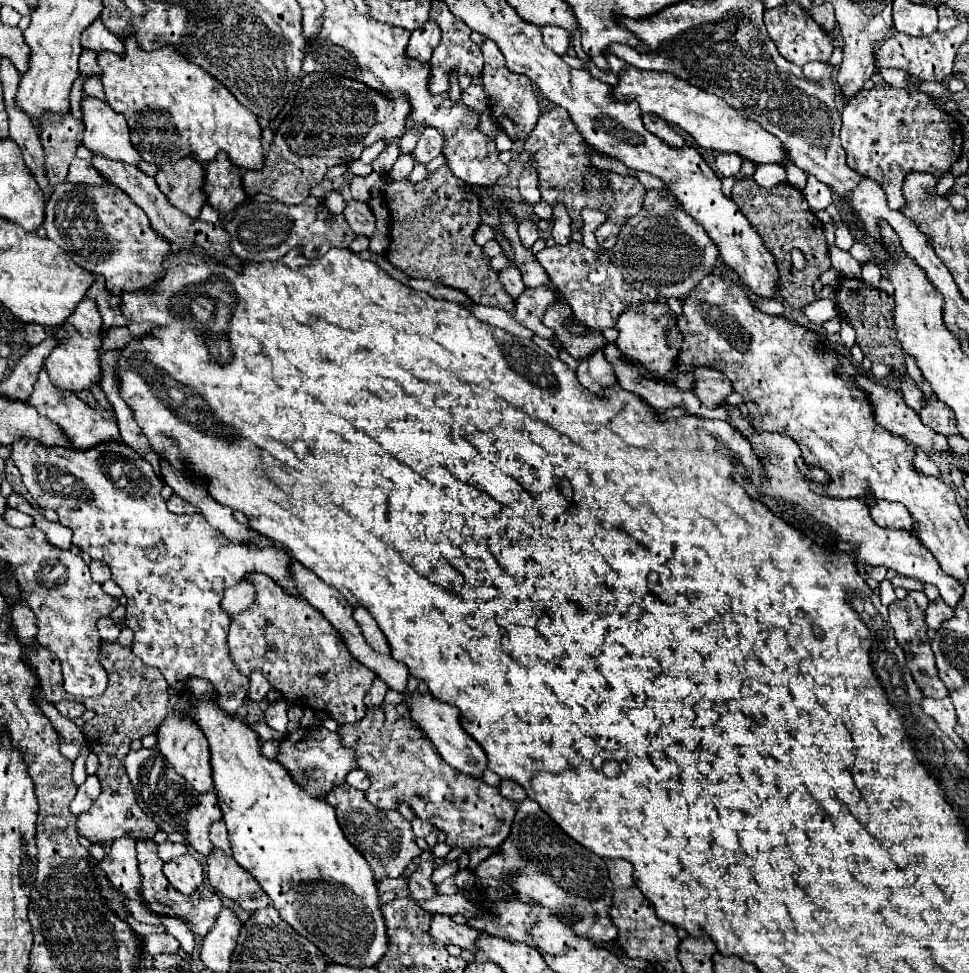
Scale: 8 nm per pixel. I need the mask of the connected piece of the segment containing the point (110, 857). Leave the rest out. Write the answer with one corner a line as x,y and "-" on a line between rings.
121,837
113,841
109,853
99,861
103,875
109,883
129,899
139,899
139,867
135,839

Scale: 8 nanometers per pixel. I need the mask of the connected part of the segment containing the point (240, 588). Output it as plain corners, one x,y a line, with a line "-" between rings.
243,579
225,591
221,599
221,607
225,613
233,617
235,613
241,613
243,609
247,609
253,601
255,601
255,587
251,581

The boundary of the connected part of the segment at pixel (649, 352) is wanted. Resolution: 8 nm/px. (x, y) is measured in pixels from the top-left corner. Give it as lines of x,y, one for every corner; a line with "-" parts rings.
651,301
643,305
629,305
617,319
617,331
619,331
619,337
615,343
627,359
641,363
647,371
657,373
661,377
665,377
677,367
675,357
679,355
683,337
675,325
673,311
669,309
667,303

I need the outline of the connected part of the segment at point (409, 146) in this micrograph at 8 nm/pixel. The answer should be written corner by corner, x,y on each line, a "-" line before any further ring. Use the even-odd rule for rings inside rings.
412,127
408,129
406,134
404,134
399,142
398,145
401,148
401,154
407,154
413,152
416,146
417,141
419,140
421,135
420,127

